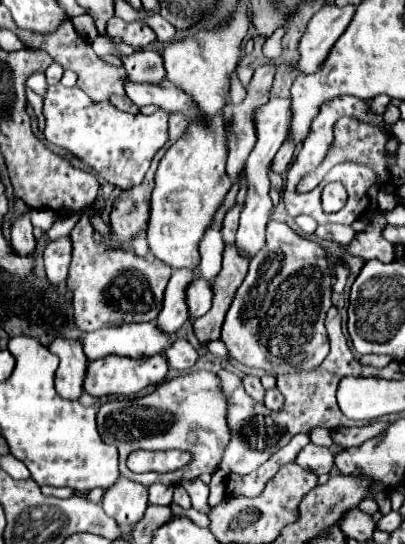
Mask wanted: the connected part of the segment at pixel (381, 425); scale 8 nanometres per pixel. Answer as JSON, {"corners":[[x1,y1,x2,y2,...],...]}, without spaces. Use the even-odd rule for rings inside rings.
{"corners":[[375,421,375,423,369,423,365,427,341,427,337,431,331,433,333,441,339,443,341,447,353,447,353,445,359,445,359,443,365,443,367,439,375,437,377,433,385,431,389,427,387,421]]}

